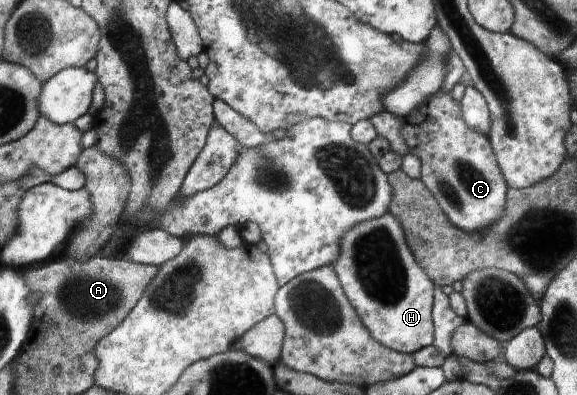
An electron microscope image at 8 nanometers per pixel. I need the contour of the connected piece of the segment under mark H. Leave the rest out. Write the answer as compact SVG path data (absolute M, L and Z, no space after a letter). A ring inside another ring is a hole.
M389 212L374 220L360 223L350 229L343 237L339 257L331 266L341 280L347 299L362 318L362 322L379 343L398 352L413 354L422 347L431 345L434 340L432 322L432 303L434 284L431 283L425 269L409 251L402 225L394 214Z

